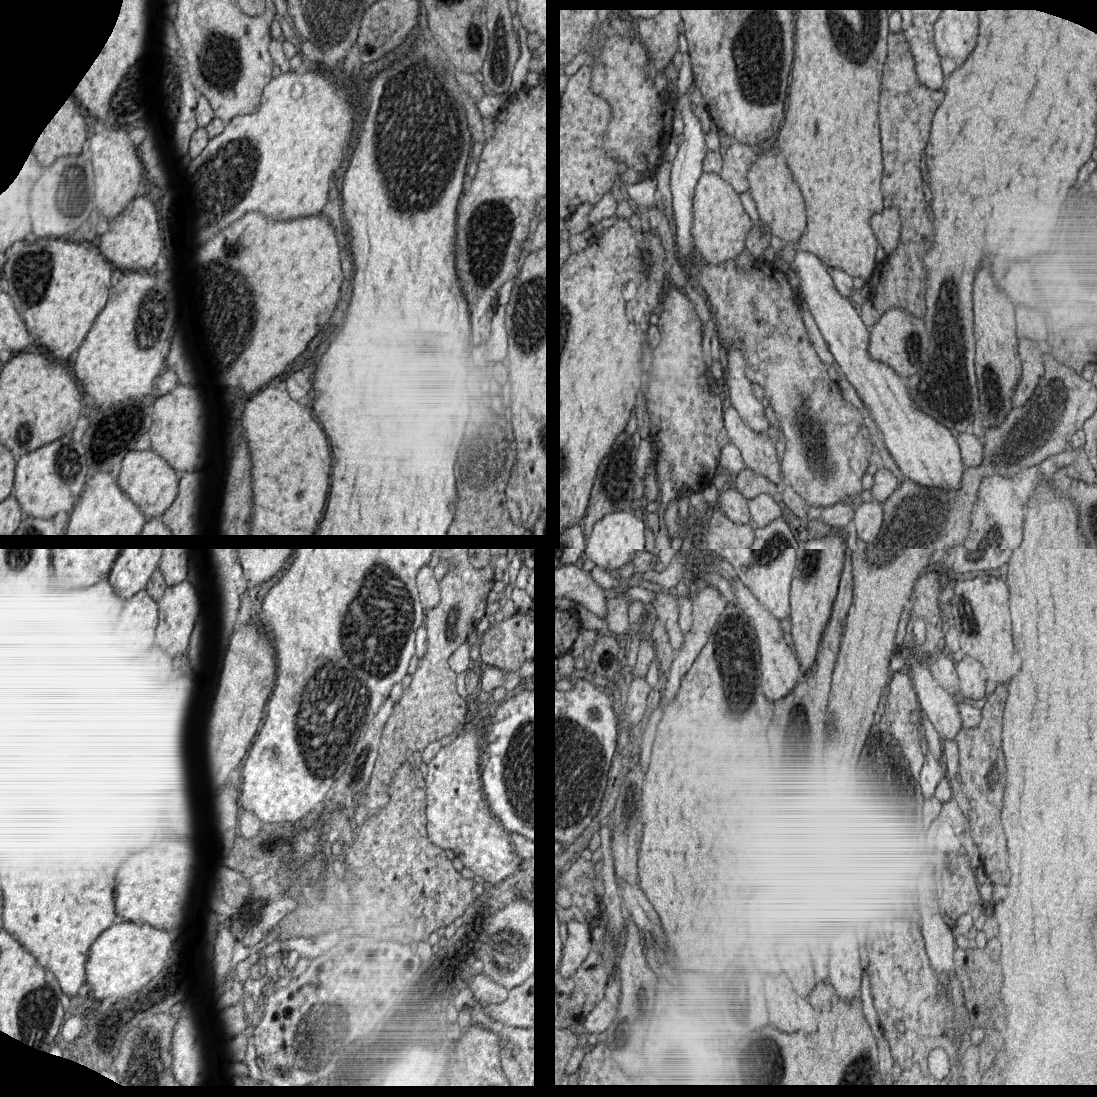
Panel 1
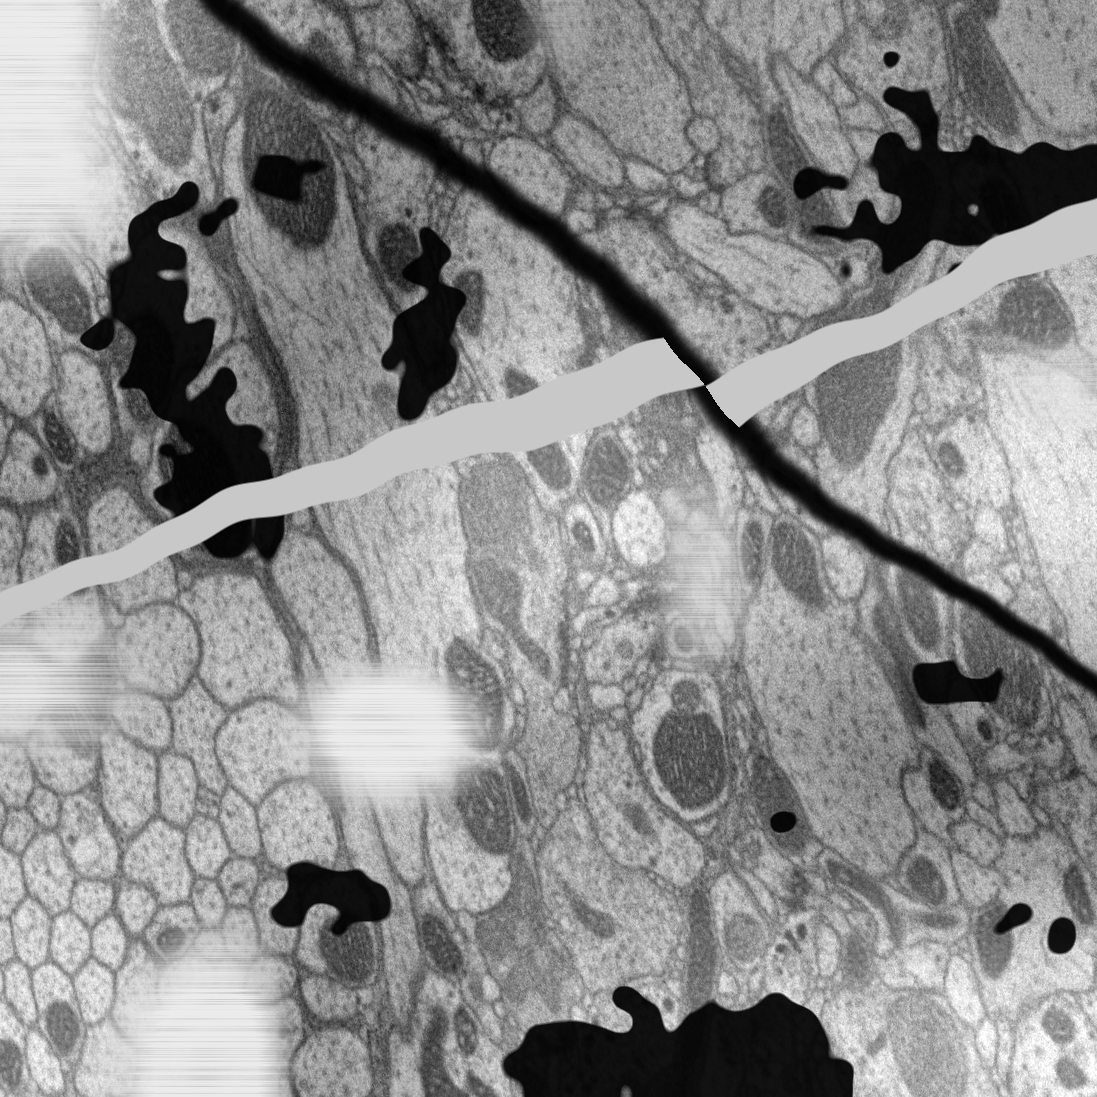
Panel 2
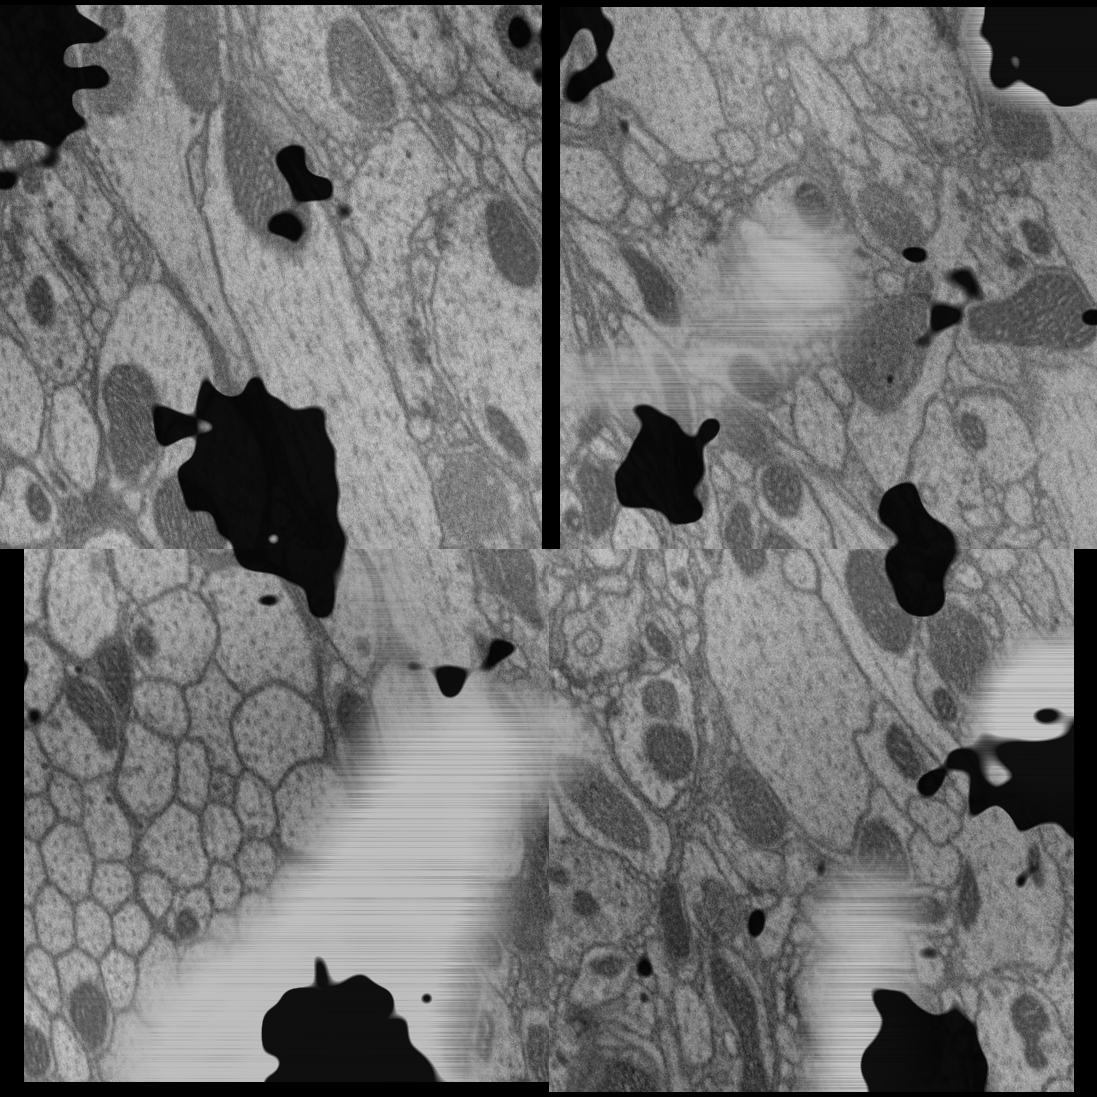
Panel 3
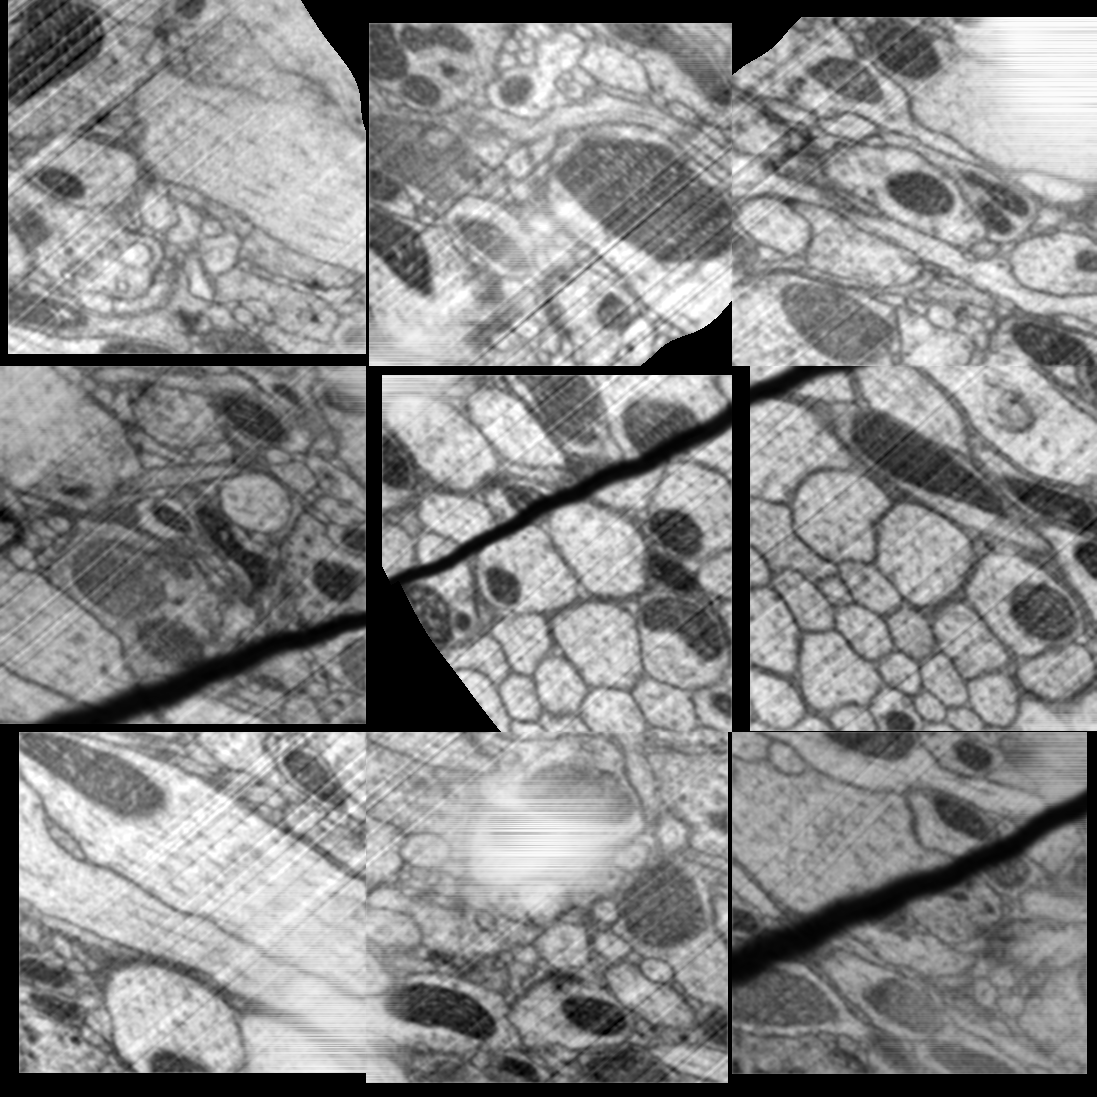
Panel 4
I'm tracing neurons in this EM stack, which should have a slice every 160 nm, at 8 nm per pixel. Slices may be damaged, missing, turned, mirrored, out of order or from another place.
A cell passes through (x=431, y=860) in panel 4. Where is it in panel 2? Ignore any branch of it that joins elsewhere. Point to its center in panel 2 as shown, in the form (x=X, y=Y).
(x=703, y=133)

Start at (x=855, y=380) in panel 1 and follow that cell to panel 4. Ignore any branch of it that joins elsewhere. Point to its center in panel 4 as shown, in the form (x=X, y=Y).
(x=536, y=902)

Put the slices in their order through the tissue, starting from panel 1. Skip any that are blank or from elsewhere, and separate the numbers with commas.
1, 2, 3, 4

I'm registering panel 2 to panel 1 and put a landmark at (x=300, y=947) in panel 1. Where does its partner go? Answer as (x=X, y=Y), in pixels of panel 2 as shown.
(x=560, y=1016)

